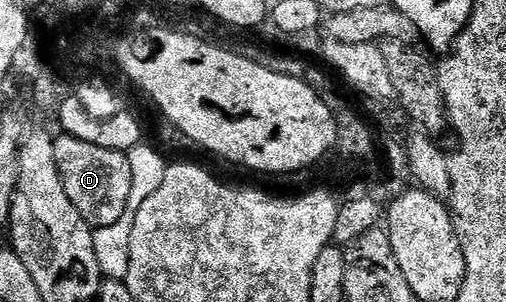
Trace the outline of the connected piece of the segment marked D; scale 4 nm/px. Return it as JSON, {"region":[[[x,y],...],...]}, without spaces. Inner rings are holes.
{"region":[[[64,132],[54,137],[53,147],[67,196],[71,196],[71,204],[79,208],[83,220],[94,228],[115,224],[115,220],[127,212],[127,200],[131,200],[131,164],[128,153],[103,148]]]}

